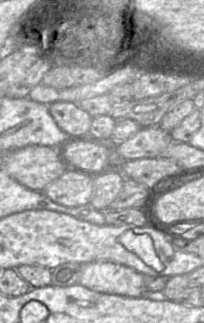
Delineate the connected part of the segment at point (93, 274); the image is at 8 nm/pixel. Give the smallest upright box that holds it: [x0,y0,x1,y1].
[78,261,147,298]

